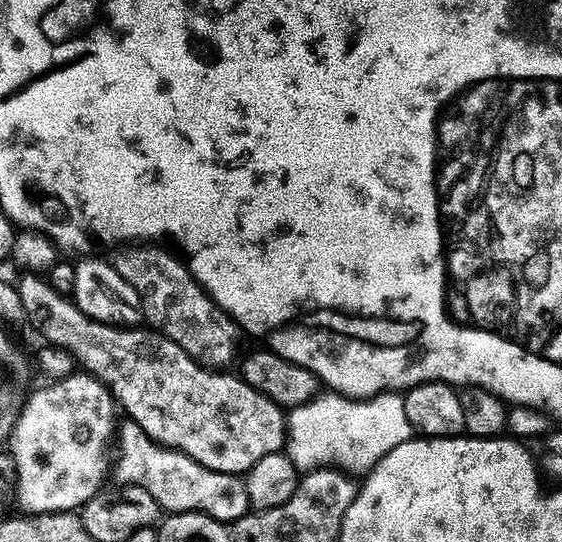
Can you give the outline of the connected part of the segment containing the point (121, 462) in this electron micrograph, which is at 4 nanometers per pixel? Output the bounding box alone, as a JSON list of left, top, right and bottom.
[112,419,251,520]

